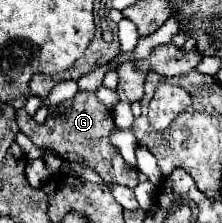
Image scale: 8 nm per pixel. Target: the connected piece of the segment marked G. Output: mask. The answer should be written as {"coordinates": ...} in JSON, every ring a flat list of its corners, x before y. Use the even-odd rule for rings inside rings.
{"coordinates":[[79,90,71,100,59,104,59,116,47,116,43,124,37,124,23,108,17,110,17,126,19,130,31,138,31,142,43,150,57,154,65,162,85,162,93,168,101,178,113,184,123,184,129,188,137,186,137,170,129,170,119,150,109,142,113,132,113,116,111,110,97,100,95,94]]}

